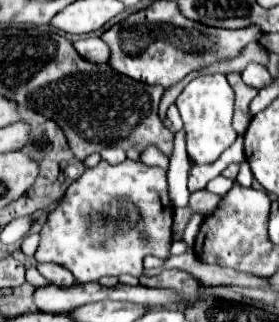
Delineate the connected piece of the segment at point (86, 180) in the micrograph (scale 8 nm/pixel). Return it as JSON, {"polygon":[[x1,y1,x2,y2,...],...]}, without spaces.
{"polygon":[[101,160,95,168,85,170,79,180,75,180,61,204,47,216,47,222,41,230,41,244,35,252,37,262,53,262,65,266,79,284,97,282,101,276,141,276,143,258,157,256,169,258,171,244,171,226,173,226,173,204,169,200,167,172,157,166,147,166,141,160,125,160,121,164,109,164]]}

